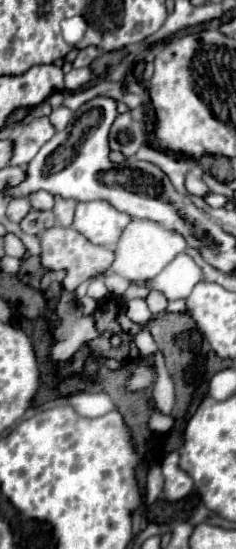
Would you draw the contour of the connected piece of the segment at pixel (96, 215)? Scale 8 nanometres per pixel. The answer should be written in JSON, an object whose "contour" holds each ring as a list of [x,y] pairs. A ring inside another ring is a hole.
{"contour":[[[88,201],[78,203],[72,227],[96,245],[114,245],[130,221],[130,215],[120,213],[108,201]]]}

